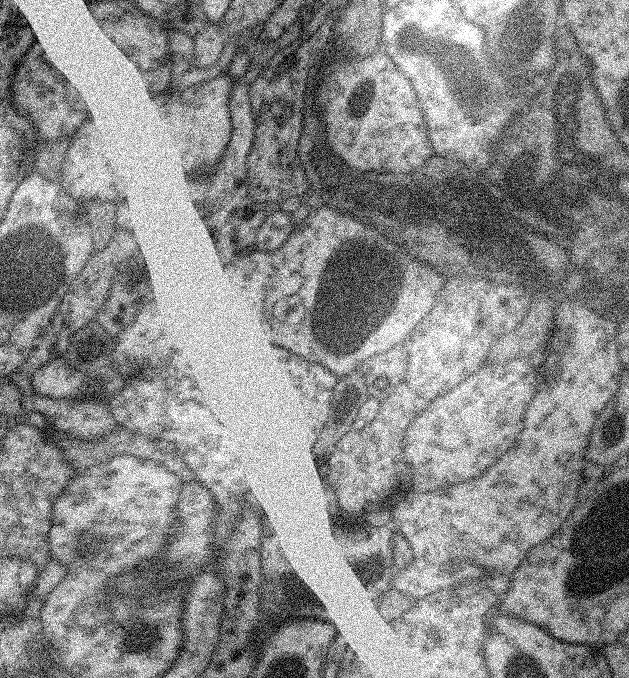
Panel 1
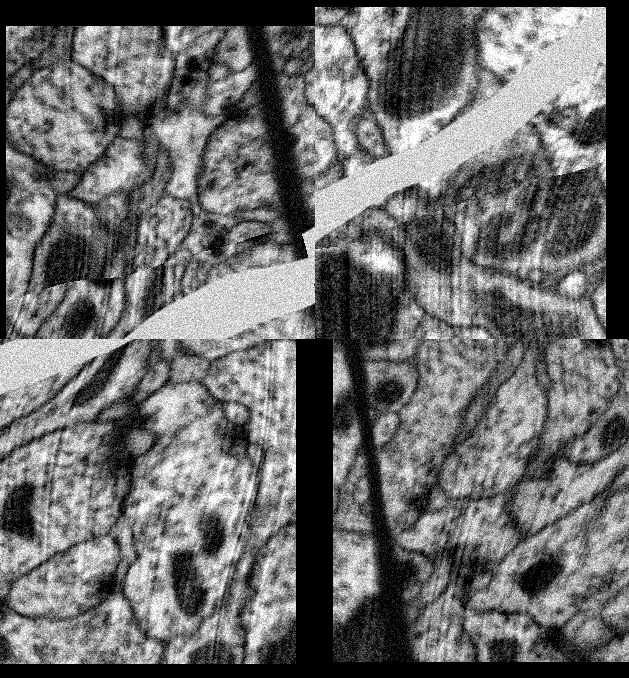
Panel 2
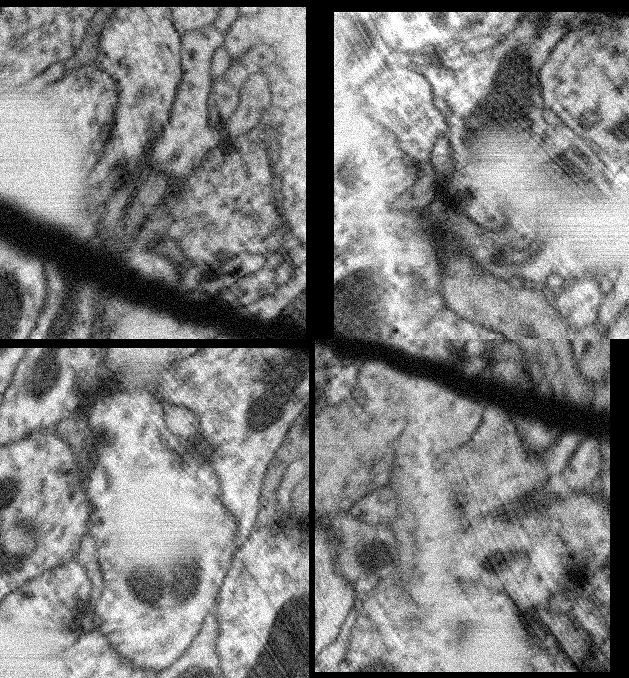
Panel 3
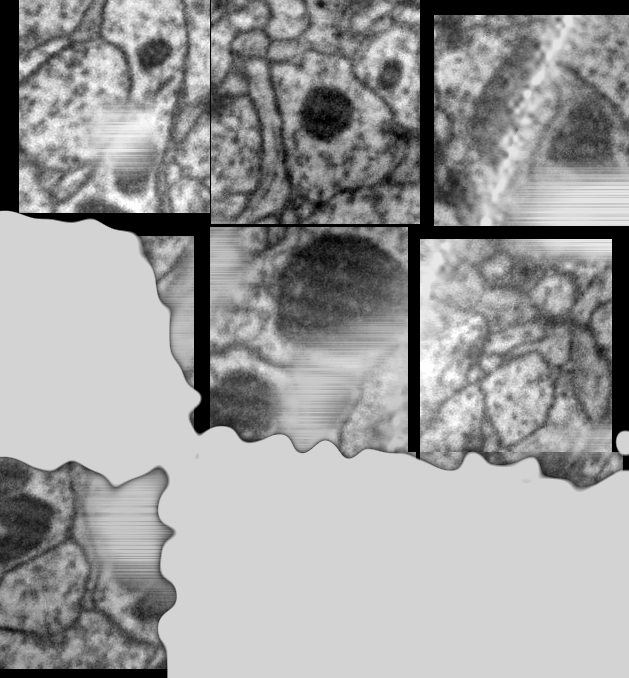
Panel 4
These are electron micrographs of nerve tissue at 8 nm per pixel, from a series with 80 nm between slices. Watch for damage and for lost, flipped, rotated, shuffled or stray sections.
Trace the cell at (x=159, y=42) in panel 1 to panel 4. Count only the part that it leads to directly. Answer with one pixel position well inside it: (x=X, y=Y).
(x=62, y=118)

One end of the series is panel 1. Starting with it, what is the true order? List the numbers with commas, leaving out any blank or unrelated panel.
1, 2, 3, 4

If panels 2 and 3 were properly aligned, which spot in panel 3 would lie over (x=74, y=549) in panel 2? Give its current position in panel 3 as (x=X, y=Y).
(x=42, y=576)

